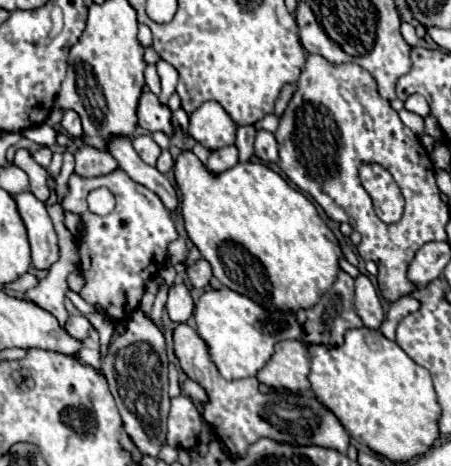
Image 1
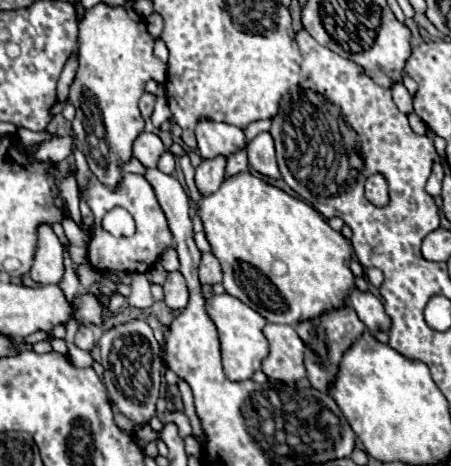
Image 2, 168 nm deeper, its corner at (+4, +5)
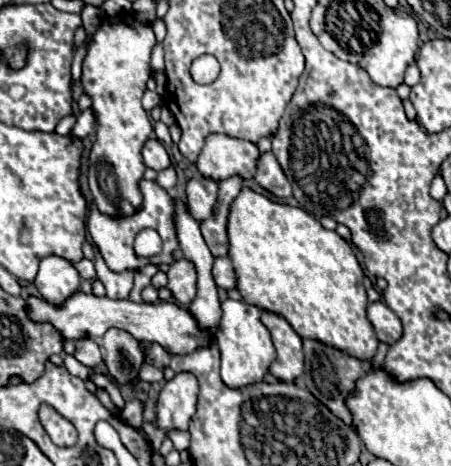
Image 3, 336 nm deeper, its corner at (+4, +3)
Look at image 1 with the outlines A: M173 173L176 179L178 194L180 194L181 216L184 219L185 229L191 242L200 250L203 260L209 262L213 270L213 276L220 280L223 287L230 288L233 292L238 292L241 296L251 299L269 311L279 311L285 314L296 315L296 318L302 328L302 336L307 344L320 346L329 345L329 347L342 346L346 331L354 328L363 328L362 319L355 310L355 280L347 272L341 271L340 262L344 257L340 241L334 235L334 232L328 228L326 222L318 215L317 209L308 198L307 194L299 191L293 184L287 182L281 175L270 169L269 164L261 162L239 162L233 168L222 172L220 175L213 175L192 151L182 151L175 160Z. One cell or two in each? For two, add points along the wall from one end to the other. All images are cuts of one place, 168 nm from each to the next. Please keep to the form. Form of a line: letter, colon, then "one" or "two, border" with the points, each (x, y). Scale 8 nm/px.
A: two, border (340, 270), (332, 285), (312, 307), (300, 308), (294, 314)

